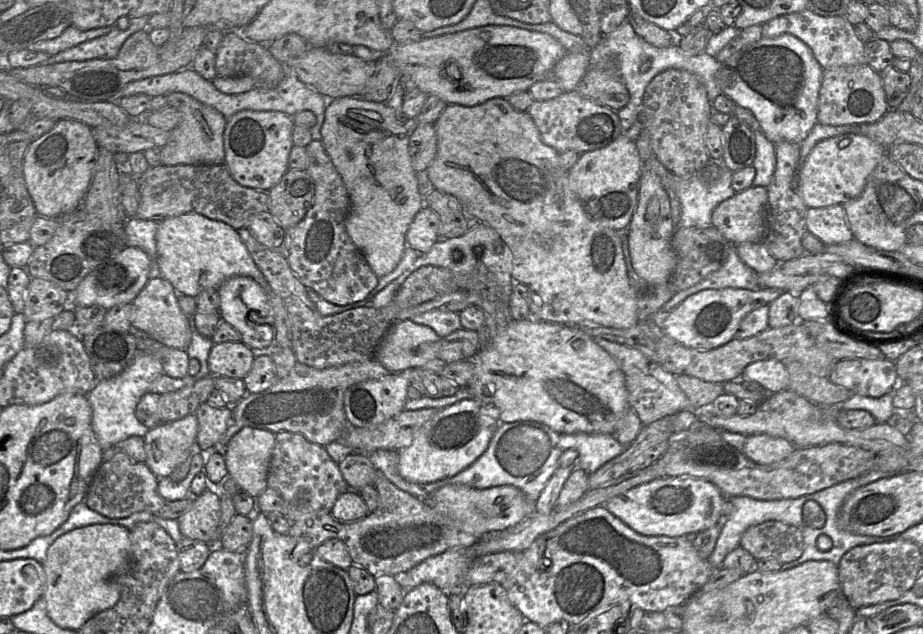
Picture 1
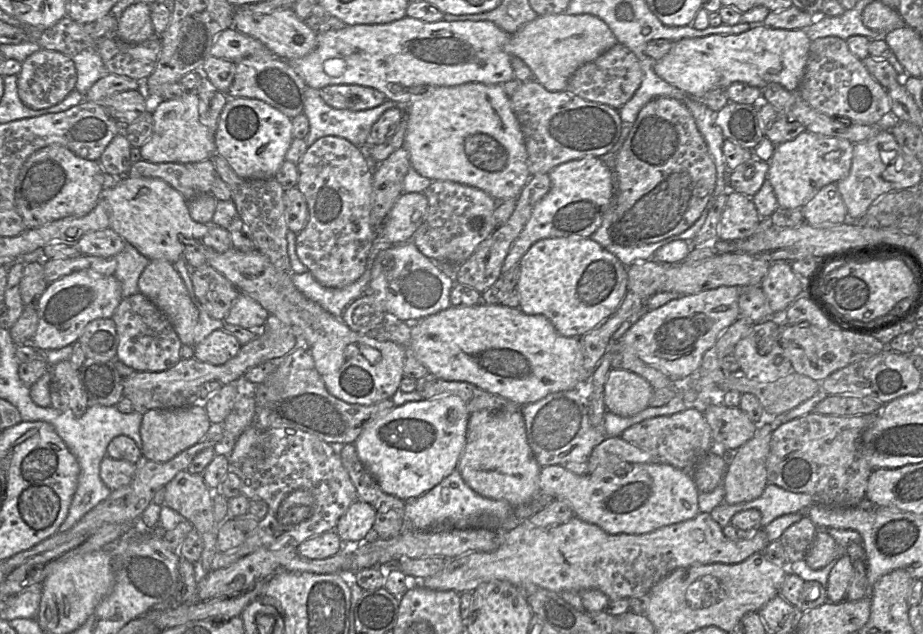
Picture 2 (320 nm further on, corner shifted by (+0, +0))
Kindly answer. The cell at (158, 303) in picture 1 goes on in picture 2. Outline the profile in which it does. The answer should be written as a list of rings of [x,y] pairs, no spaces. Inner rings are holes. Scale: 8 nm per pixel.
[[[164,259],[150,260],[139,277],[138,288],[139,293],[147,297],[167,316],[182,345],[193,346],[194,329],[199,320],[199,312],[173,264]]]

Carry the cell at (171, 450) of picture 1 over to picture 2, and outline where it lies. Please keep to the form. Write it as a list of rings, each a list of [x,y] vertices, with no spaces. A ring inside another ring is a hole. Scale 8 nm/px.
[[[203,403],[178,409],[153,409],[143,414],[140,427],[143,459],[167,462],[180,452],[201,441],[208,433],[211,422]]]

